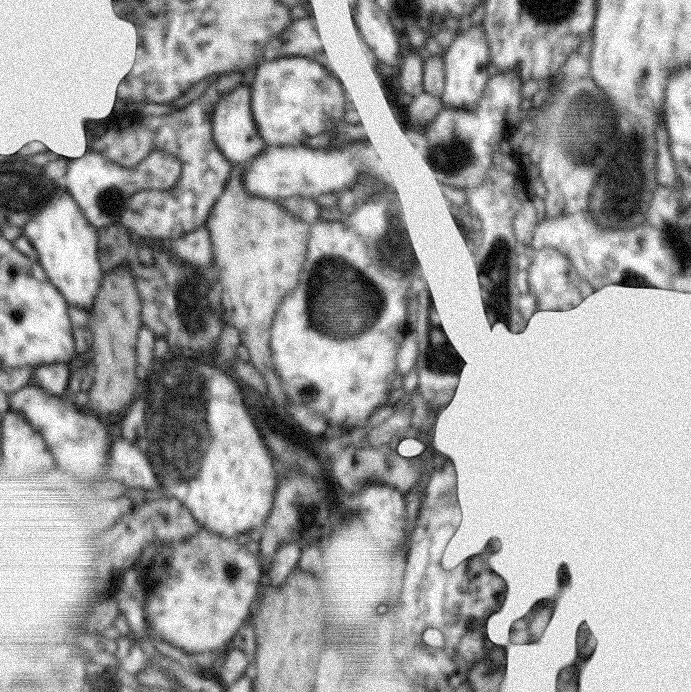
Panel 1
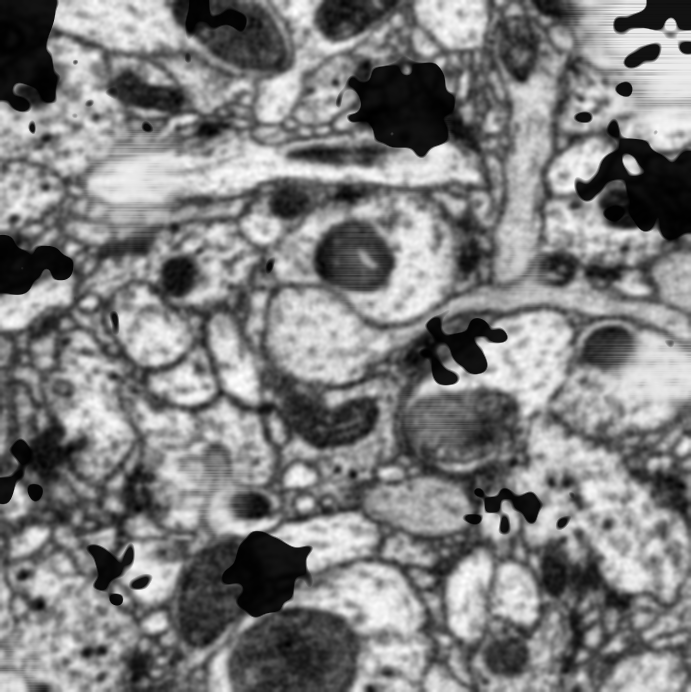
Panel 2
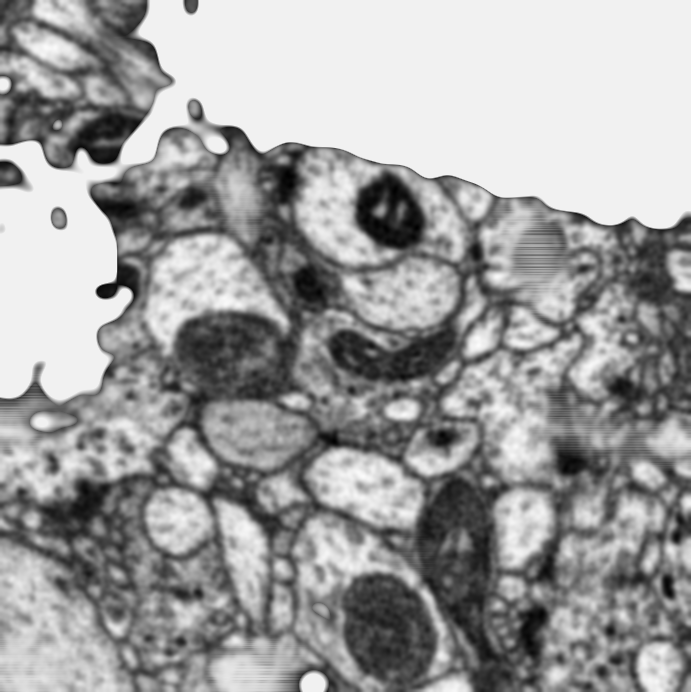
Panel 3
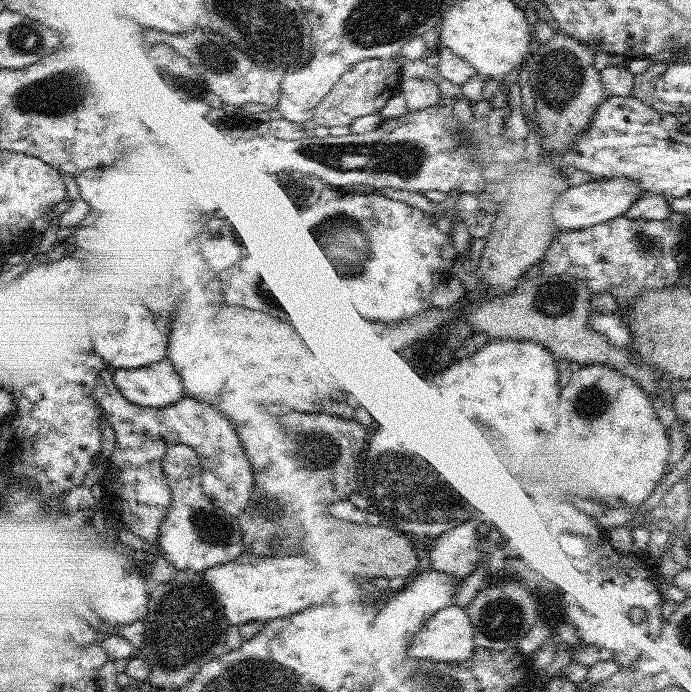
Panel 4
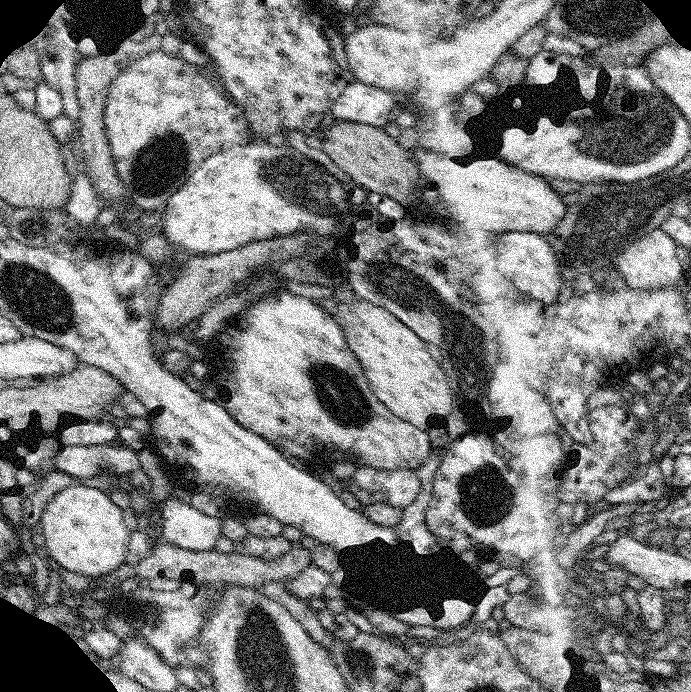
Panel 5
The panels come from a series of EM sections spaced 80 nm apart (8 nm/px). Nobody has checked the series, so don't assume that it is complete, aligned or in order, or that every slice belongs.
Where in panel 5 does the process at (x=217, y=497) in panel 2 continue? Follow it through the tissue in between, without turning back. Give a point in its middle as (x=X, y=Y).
(x=529, y=262)

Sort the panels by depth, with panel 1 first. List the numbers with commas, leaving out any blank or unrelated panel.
1, 4, 2, 3, 5

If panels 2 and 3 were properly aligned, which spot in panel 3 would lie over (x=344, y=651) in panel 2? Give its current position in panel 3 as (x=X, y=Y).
(x=350, y=612)

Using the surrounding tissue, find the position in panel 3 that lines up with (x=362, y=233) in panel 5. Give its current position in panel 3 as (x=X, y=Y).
(x=299, y=355)

